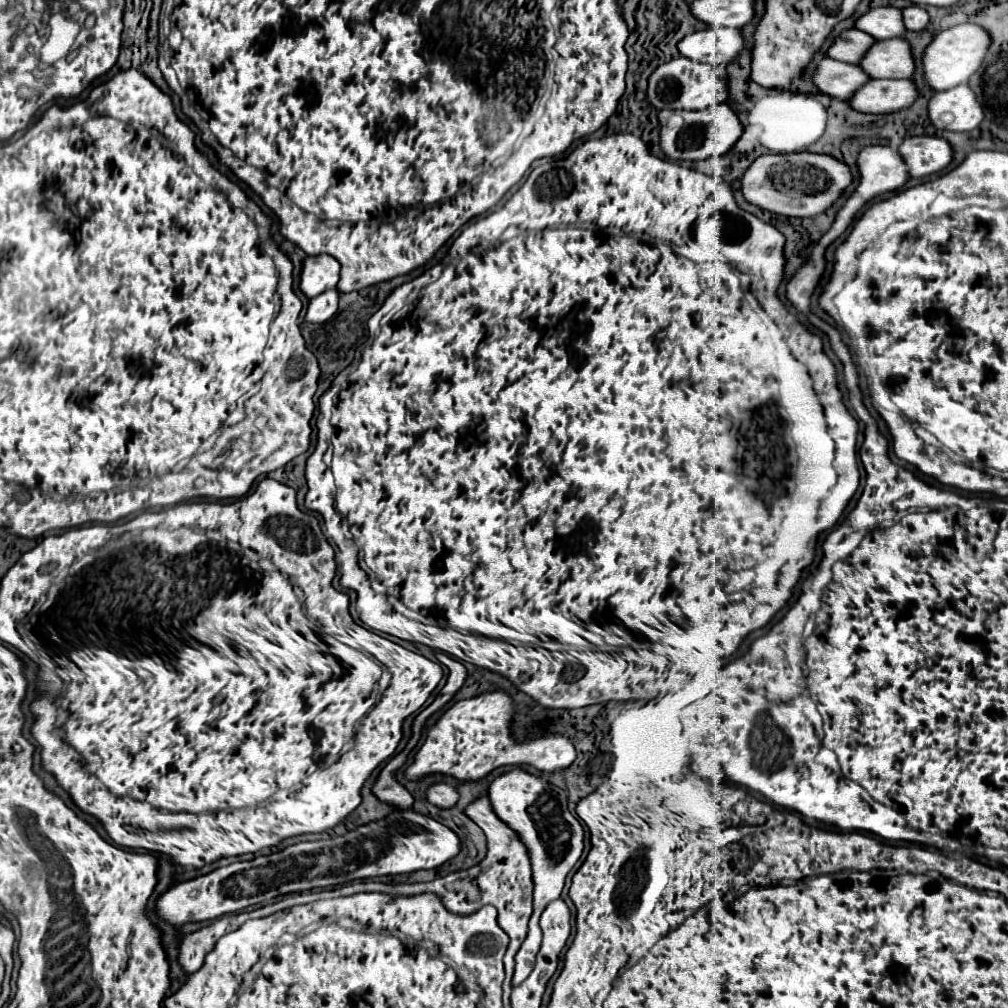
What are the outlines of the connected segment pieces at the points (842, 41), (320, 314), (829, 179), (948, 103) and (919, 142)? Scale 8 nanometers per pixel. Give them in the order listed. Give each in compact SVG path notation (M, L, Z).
M848 29L834 39L834 43L826 51L826 57L844 63L858 63L872 43L874 39L870 39L868 33L862 33L858 29Z
M328 289L324 293L320 293L318 297L314 297L308 303L308 311L306 311L306 321L310 323L324 323L328 321L336 309L338 309L338 291L336 289Z
M786 153L786 155L762 155L758 157L742 175L742 195L748 203L780 213L786 217L812 217L830 207L844 187L852 183L852 173L848 165L830 157L816 153Z
M958 85L930 97L928 117L936 129L972 131L982 123L984 109L968 85Z
M906 137L898 147L898 155L902 155L908 175L914 179L932 175L942 171L952 161L952 147L946 139L938 137Z

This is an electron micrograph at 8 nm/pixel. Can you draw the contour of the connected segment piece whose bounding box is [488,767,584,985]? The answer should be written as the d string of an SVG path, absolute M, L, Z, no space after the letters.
M520 767L494 779L488 789L488 799L492 811L518 835L518 839L526 845L526 851L530 851L530 865L534 871L534 911L528 923L528 937L516 955L516 971L512 977L512 985L520 985L534 969L534 959L542 941L538 925L540 913L550 901L560 897L568 871L582 855L584 831L580 821L568 811L568 793L562 793L562 789L552 787L542 777L530 775Z

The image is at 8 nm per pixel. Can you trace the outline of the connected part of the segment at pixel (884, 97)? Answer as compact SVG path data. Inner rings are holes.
M870 79L848 99L848 105L860 113L894 113L910 107L916 97L910 79Z

